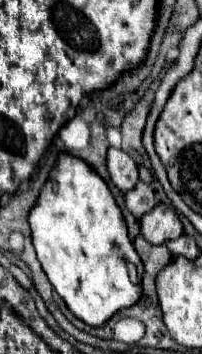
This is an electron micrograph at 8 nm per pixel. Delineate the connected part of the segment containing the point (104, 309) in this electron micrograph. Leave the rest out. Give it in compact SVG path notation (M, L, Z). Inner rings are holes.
M59 156L29 214L29 226L45 274L79 320L103 326L117 310L133 306L141 298L141 286L135 288L131 282L127 262L137 266L139 276L143 262L127 236L125 218L105 180L81 158Z

